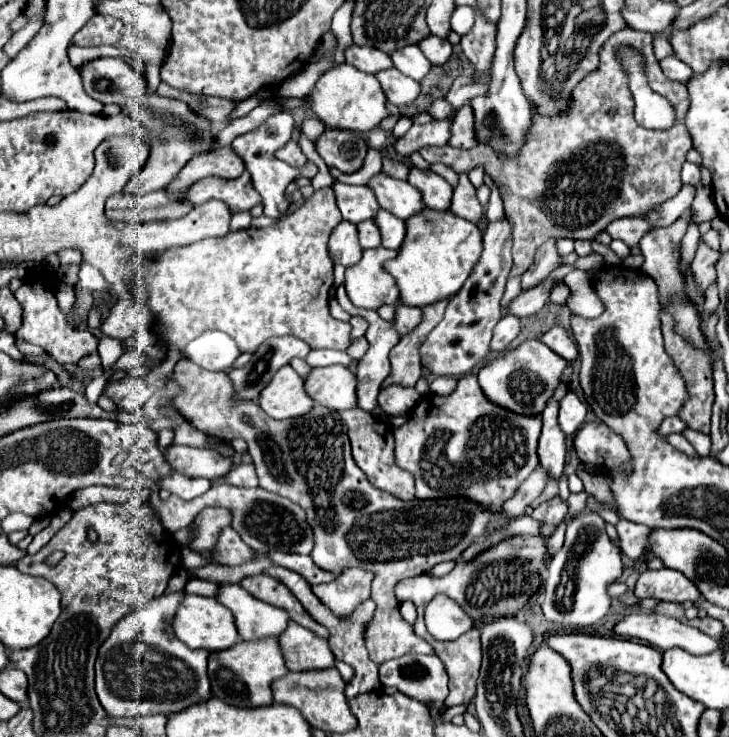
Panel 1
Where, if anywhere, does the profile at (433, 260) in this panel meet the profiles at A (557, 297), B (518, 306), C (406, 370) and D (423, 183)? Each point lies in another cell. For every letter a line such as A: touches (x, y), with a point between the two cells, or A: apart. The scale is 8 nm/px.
A: apart
B: apart
C: touches (435, 302)
D: touches (438, 210)

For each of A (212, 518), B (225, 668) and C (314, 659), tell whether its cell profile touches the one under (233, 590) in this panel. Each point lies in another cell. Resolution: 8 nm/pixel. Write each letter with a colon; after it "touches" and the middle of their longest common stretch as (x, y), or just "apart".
A: apart
B: touches (258, 639)
C: touches (285, 630)

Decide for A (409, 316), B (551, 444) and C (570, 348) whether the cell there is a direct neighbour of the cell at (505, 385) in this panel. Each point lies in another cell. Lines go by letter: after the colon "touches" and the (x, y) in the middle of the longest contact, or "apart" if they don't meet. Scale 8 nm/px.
A: apart
B: touches (551, 398)
C: touches (554, 351)

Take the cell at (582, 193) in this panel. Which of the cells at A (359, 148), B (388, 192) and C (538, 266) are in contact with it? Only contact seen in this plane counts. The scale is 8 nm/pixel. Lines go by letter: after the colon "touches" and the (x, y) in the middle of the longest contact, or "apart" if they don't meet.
A: apart
B: apart
C: touches (535, 254)

